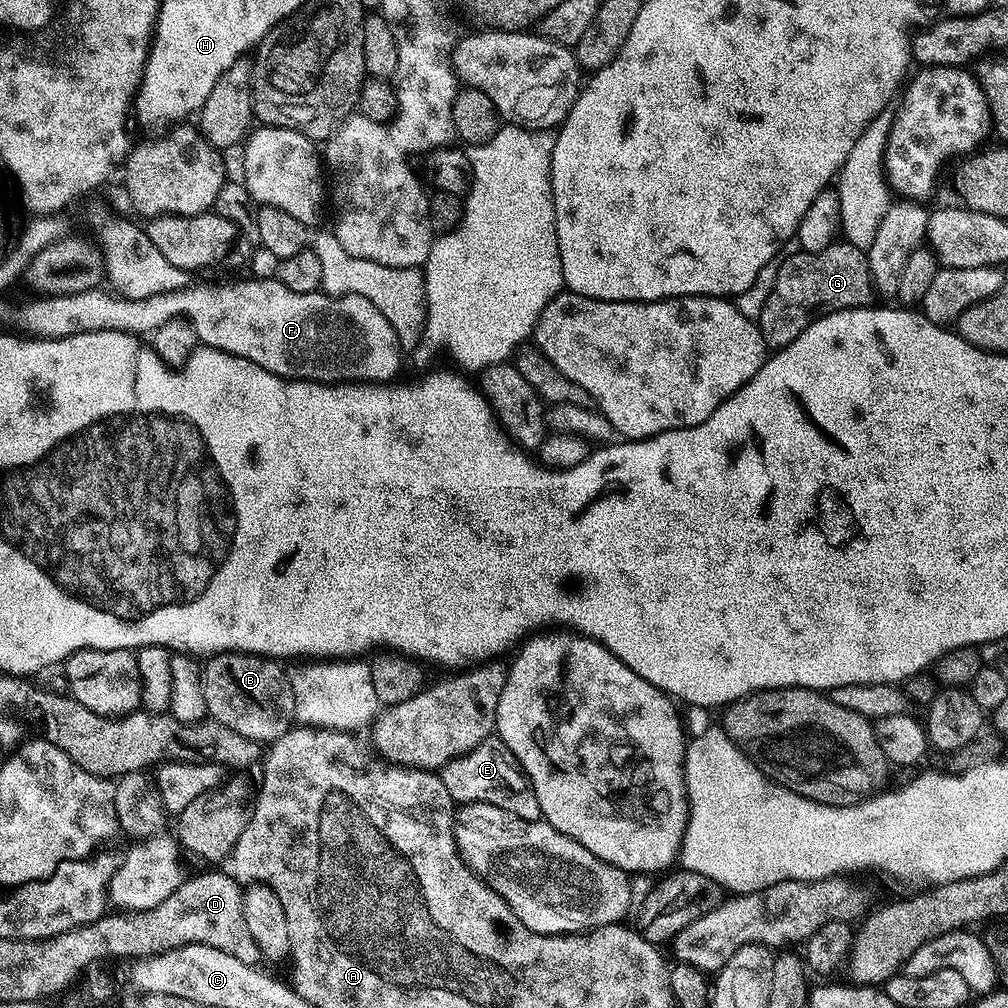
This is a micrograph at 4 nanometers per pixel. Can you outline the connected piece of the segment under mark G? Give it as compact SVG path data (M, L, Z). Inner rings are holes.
M833 242L826 250L805 252L796 250L793 256L779 261L780 269L774 282L774 290L770 298L766 298L766 306L762 306L762 314L758 321L760 333L769 349L779 350L786 347L802 330L806 330L818 318L831 312L845 313L849 308L866 308L877 299L877 288L873 283L870 266L867 264L868 254L863 248L855 248L847 242Z

